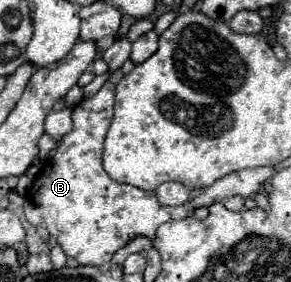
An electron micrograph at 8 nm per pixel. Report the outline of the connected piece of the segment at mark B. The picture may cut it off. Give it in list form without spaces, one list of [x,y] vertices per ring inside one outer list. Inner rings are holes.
[[[107,81],[93,97],[83,99],[75,109],[73,109],[73,129],[59,141],[57,151],[53,155],[53,159],[45,165],[43,173],[37,177],[37,181],[31,187],[31,201],[41,207],[41,215],[43,215],[43,223],[47,225],[47,231],[57,239],[57,243],[63,247],[67,257],[77,259],[81,265],[107,265],[111,263],[111,257],[117,249],[121,249],[123,245],[127,245],[133,237],[149,237],[155,239],[155,231],[159,225],[163,225],[165,221],[171,219],[185,219],[193,215],[195,207],[209,207],[215,201],[223,201],[227,197],[233,195],[243,195],[243,197],[253,197],[255,193],[261,191],[261,187],[271,179],[273,175],[273,167],[255,167],[255,169],[243,169],[243,171],[235,171],[231,175],[225,175],[223,179],[215,181],[211,187],[207,187],[201,195],[197,195],[193,201],[187,201],[179,207],[163,207],[157,199],[153,191],[143,191],[139,187],[133,185],[125,185],[125,183],[117,183],[113,181],[105,169],[103,169],[103,141],[107,135],[107,129],[111,125],[113,119],[113,105],[115,105],[115,83]]]

